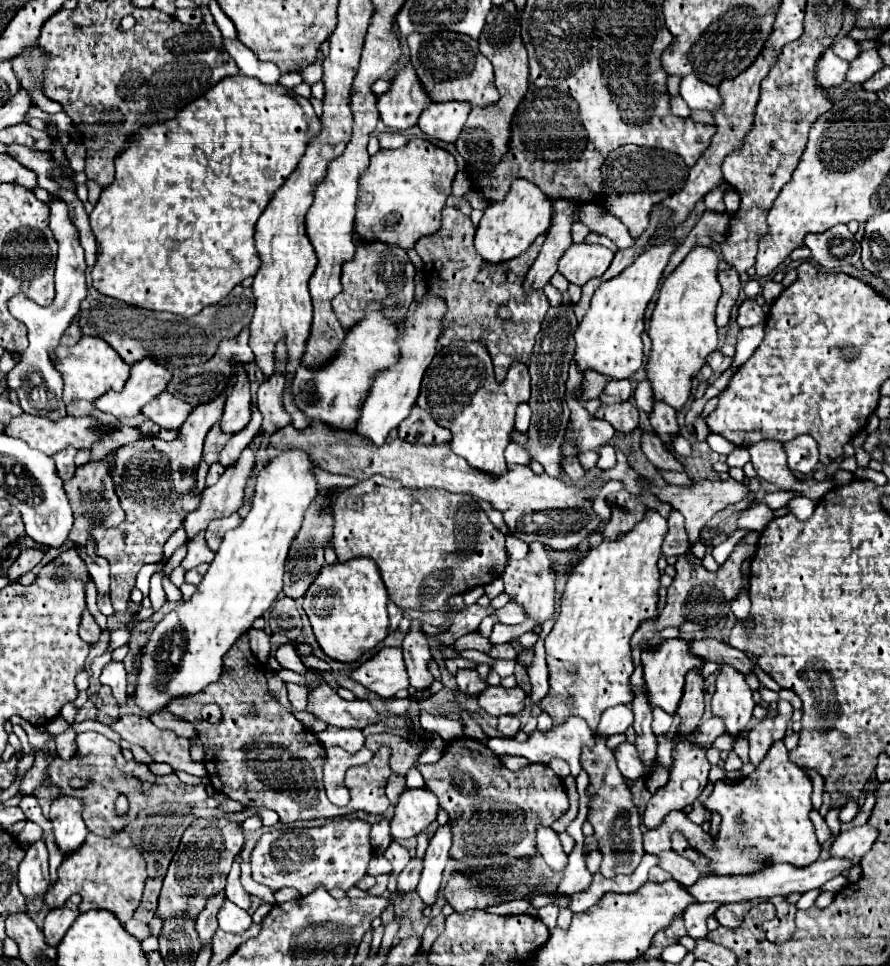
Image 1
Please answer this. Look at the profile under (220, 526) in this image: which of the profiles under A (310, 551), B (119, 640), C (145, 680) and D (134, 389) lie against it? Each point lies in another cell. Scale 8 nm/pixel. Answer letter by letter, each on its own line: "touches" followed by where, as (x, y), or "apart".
A: apart
B: apart
C: touches (225, 532)
D: apart

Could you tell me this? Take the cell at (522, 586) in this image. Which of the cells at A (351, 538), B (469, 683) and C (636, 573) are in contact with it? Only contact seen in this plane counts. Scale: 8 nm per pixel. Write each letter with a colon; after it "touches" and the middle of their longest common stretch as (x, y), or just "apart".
A: touches (504, 567)
B: apart
C: touches (549, 618)

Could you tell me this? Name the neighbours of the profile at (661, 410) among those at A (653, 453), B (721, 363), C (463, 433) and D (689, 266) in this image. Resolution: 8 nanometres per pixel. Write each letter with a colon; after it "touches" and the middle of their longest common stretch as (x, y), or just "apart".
A: touches (662, 440)
B: apart
C: apart
D: touches (667, 403)

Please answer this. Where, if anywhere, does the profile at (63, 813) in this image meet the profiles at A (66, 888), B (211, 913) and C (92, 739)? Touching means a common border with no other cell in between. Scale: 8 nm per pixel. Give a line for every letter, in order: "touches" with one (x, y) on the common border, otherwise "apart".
A: touches (78, 847)
B: apart
C: touches (83, 808)

